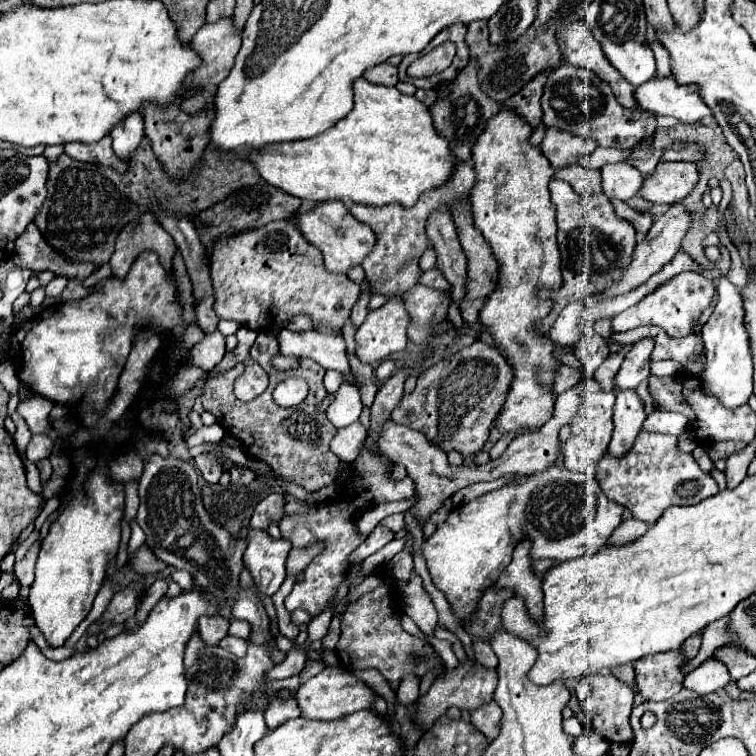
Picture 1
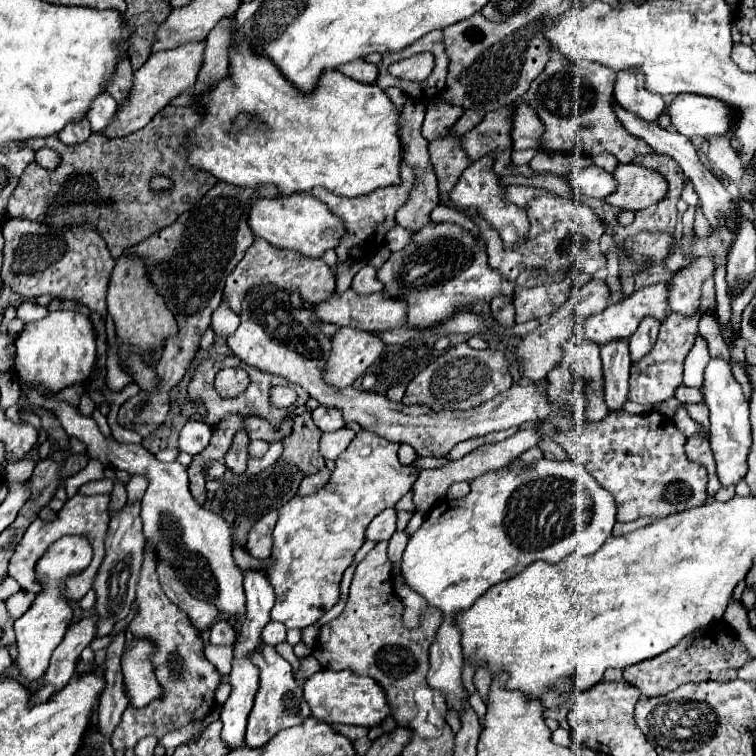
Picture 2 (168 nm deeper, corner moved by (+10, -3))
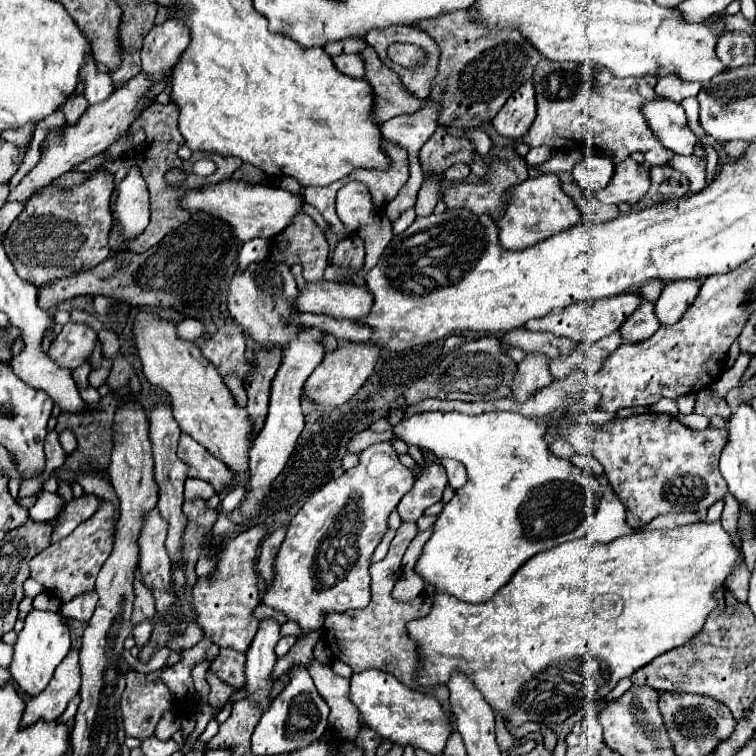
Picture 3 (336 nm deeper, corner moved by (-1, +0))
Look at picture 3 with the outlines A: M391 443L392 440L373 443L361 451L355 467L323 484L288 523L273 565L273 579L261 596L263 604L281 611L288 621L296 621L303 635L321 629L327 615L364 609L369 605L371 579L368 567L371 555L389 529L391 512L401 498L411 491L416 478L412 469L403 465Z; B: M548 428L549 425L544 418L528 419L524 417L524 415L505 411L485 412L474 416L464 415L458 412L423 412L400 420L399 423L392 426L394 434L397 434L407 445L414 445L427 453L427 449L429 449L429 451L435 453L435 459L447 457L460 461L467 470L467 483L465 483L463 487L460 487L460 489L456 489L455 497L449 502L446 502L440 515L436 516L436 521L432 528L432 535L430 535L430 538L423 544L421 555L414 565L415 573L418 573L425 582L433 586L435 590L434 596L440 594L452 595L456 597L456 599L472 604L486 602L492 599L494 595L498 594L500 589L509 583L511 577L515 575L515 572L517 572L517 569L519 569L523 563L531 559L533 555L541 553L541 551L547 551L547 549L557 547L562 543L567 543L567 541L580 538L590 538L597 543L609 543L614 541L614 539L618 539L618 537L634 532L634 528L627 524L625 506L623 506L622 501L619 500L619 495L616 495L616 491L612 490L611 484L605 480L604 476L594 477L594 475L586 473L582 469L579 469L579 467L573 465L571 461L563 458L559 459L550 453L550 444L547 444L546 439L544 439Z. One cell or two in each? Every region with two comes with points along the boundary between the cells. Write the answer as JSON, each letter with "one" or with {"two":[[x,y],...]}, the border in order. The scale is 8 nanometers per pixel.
{"A":"one","B":"one"}

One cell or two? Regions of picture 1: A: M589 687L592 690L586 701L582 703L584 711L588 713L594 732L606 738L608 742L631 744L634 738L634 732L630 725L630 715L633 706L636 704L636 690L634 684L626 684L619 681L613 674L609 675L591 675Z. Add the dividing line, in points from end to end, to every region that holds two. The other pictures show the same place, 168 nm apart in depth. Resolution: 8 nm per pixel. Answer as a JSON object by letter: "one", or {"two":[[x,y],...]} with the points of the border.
{"A":"one"}

